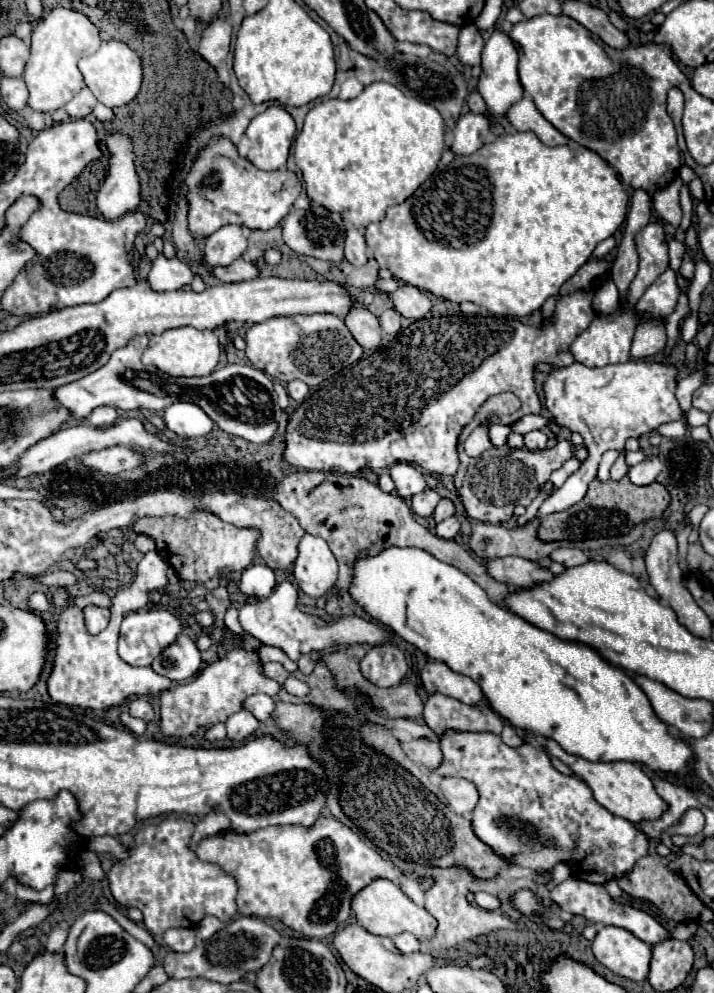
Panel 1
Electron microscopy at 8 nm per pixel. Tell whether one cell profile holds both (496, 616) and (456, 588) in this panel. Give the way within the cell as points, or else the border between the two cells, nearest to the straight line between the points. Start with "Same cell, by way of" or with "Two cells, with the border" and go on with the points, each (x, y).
Same cell, by way of (496, 615)

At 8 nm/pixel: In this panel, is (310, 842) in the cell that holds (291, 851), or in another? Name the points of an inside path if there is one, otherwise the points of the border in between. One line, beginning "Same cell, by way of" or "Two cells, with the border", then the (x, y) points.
Same cell, by way of (300, 849)

